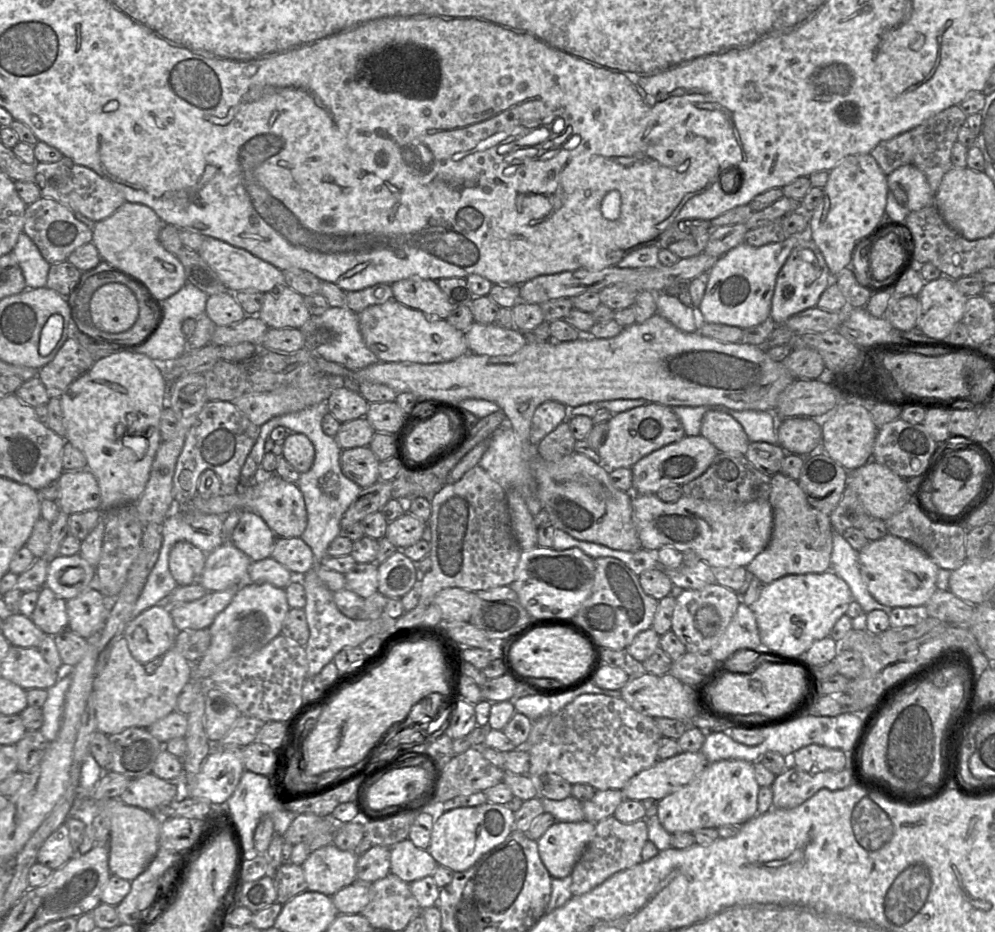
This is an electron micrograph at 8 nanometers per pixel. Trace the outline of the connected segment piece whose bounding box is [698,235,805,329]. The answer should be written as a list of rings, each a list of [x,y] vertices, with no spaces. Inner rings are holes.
[[[805,235],[787,236],[782,242],[760,247],[752,247],[743,242],[718,258],[708,272],[708,283],[698,307],[700,320],[741,329],[757,326],[768,320],[777,275],[802,236]]]

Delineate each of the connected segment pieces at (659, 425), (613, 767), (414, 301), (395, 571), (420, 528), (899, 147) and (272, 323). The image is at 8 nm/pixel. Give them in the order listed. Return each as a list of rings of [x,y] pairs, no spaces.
[[[646,403],[643,406],[617,413],[607,421],[608,434],[598,449],[601,464],[608,470],[631,468],[644,456],[685,436],[684,428],[672,408]]]
[[[582,694],[551,715],[551,720],[539,742],[528,746],[528,775],[538,777],[542,774],[556,774],[572,785],[589,784],[596,790],[622,790],[632,777],[658,761],[661,738],[655,719],[634,710],[622,698],[605,694]]]
[[[402,279],[391,284],[391,289],[396,301],[433,318],[446,319],[455,308],[436,280]]]
[[[397,550],[378,565],[378,592],[387,598],[401,599],[416,584],[415,562]]]
[[[406,512],[388,523],[385,537],[398,549],[404,549],[421,540],[426,528],[427,522]]]
[[[958,105],[951,106],[919,126],[890,140],[880,142],[870,154],[886,176],[900,166],[915,166],[923,172],[932,193],[936,194],[943,176],[953,168],[952,148],[957,141],[960,128],[966,124],[966,119],[967,116]]]
[[[288,286],[264,293],[264,302],[257,316],[269,328],[300,329],[311,317],[304,296]]]

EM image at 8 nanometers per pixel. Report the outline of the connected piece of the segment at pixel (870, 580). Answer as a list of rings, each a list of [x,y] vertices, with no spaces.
[[[889,533],[879,540],[869,541],[859,551],[859,567],[870,594],[891,608],[924,606],[937,590],[939,567],[936,563],[911,542]]]

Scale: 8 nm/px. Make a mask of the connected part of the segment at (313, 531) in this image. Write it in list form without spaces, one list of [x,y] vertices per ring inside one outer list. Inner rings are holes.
[[[321,402],[298,412],[279,415],[260,426],[259,436],[252,447],[240,476],[240,486],[274,473],[264,473],[261,468],[265,443],[271,431],[277,426],[285,427],[289,432],[306,435],[315,447],[315,459],[309,471],[300,474],[296,483],[304,497],[308,523],[300,538],[311,548],[316,561],[327,557],[330,543],[341,534],[340,522],[349,506],[359,496],[362,488],[347,478],[340,466],[342,449],[336,439],[323,432],[322,419],[328,413],[328,403]]]

